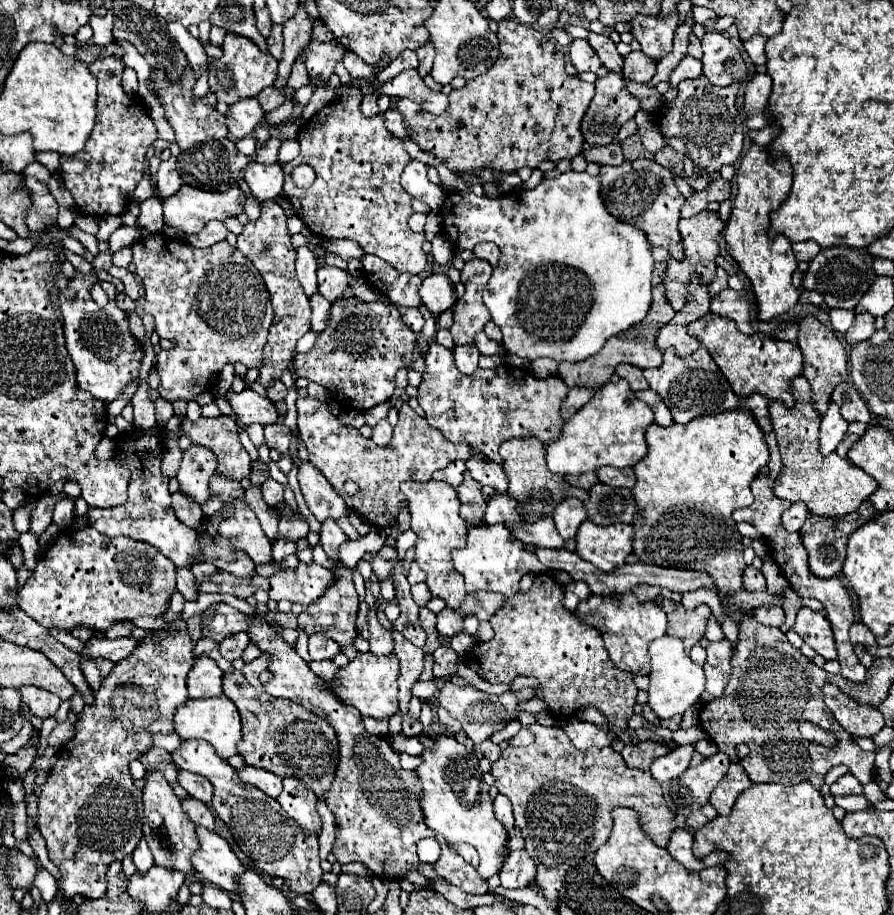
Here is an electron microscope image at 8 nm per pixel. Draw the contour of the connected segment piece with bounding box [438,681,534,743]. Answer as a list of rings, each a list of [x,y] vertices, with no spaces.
[[[446,681],[442,687],[440,687],[440,695],[438,695],[438,701],[440,705],[454,717],[462,723],[462,729],[466,731],[466,735],[472,739],[472,743],[482,743],[486,739],[490,739],[490,735],[494,733],[494,725],[496,723],[502,723],[502,721],[510,721],[510,719],[516,719],[518,717],[518,711],[516,707],[528,699],[532,699],[532,691],[530,689],[522,689],[518,693],[510,693],[506,691],[504,695],[488,695],[488,693],[482,693],[478,689],[472,689],[468,685],[454,685],[450,681]]]

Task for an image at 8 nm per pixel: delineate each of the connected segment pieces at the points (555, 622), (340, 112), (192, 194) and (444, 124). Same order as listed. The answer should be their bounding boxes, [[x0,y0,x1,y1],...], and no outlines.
[[464,575,638,731],[284,85,428,273],[164,185,246,235],[396,19,594,173]]

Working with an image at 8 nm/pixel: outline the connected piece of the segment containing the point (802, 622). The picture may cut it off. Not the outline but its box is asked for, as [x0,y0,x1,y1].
[794,607,836,659]

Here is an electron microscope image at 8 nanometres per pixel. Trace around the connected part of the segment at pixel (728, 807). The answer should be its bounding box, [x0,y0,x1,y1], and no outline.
[710,763,752,815]

